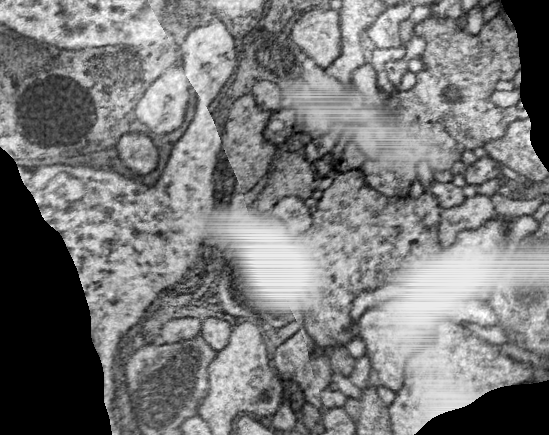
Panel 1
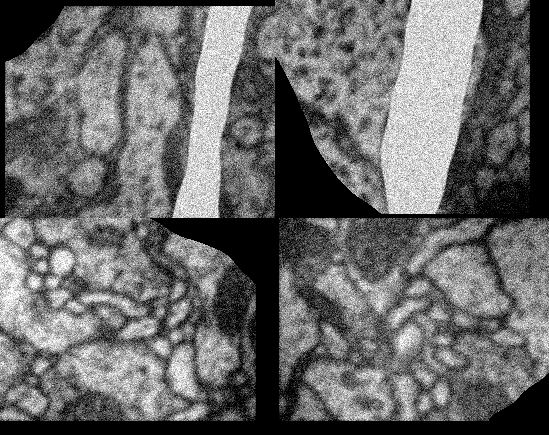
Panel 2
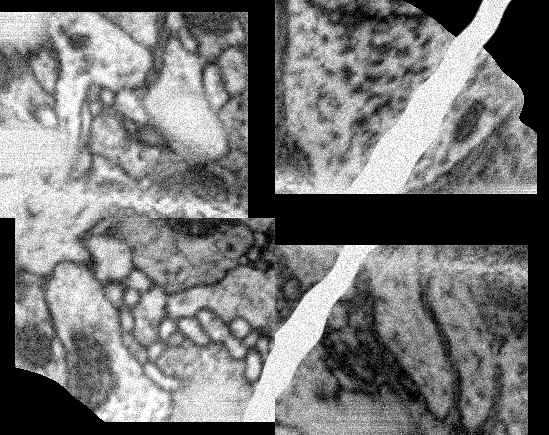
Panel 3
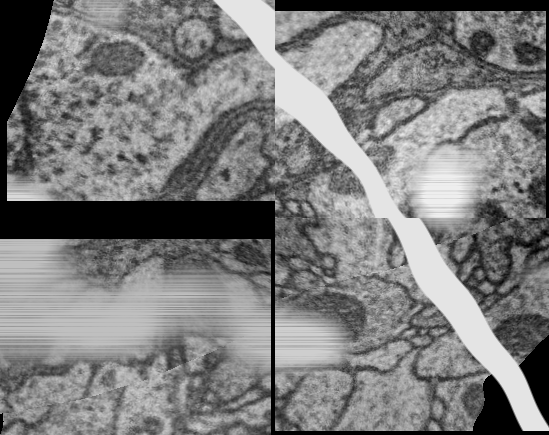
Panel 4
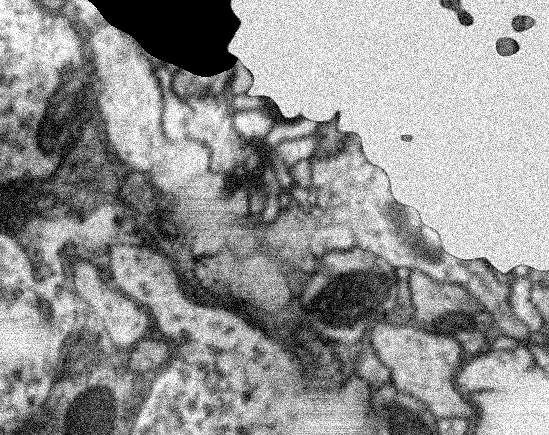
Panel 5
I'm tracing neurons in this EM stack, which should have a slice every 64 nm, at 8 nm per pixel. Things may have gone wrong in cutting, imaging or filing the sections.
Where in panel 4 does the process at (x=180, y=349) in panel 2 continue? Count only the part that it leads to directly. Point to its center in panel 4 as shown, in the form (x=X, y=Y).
(x=385, y=357)

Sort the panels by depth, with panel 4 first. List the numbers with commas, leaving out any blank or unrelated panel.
4, 3, 2, 5, 1

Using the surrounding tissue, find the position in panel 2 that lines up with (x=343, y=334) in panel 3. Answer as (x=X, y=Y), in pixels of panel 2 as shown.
(x=246, y=114)

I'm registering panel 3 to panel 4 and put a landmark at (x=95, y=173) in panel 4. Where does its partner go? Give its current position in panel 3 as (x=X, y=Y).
(x=325, y=80)

